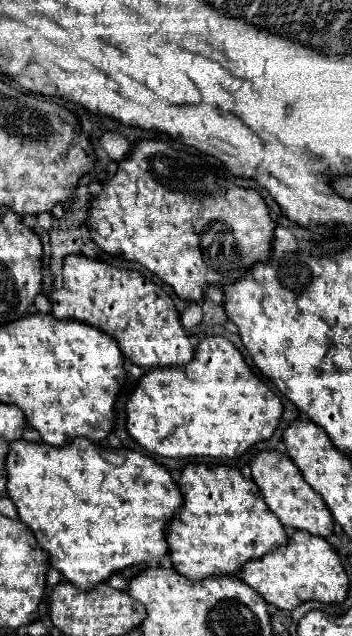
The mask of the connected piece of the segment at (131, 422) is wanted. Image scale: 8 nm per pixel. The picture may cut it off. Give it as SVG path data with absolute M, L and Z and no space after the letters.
M205 336L195 350L195 360L183 368L149 370L127 400L127 430L147 452L165 458L239 458L257 442L269 440L283 414L281 400L247 366L241 352L223 336Z

